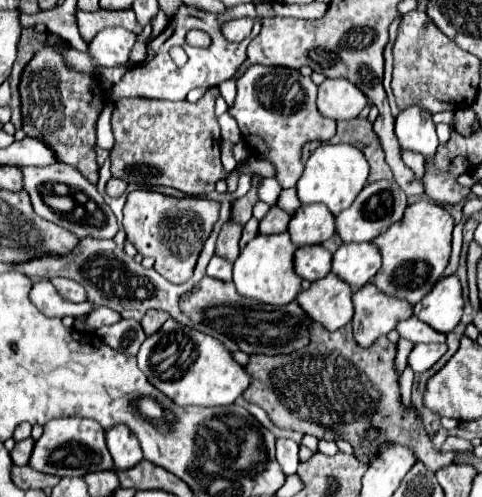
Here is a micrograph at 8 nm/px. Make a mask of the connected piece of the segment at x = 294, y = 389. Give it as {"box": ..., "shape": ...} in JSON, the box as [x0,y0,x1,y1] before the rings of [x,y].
{"box":[243,322,453,470],"shape":[[[351,322],[339,328],[337,332],[325,330],[321,324],[313,324],[311,328],[311,342],[301,352],[293,352],[291,356],[251,356],[247,364],[247,372],[253,376],[253,384],[245,390],[243,398],[247,402],[253,402],[261,406],[271,422],[279,428],[297,430],[303,434],[313,434],[317,438],[345,438],[351,442],[355,450],[355,458],[361,462],[369,462],[369,456],[377,450],[375,442],[367,442],[365,434],[371,428],[377,428],[381,432],[381,442],[401,442],[415,448],[419,460],[431,468],[437,470],[449,462],[453,462],[451,452],[441,452],[433,446],[431,438],[427,438],[427,432],[421,422],[421,414],[415,406],[403,406],[401,404],[401,390],[399,390],[399,376],[395,370],[395,354],[397,344],[389,342],[387,336],[381,336],[373,346],[361,348],[351,332]]]}

